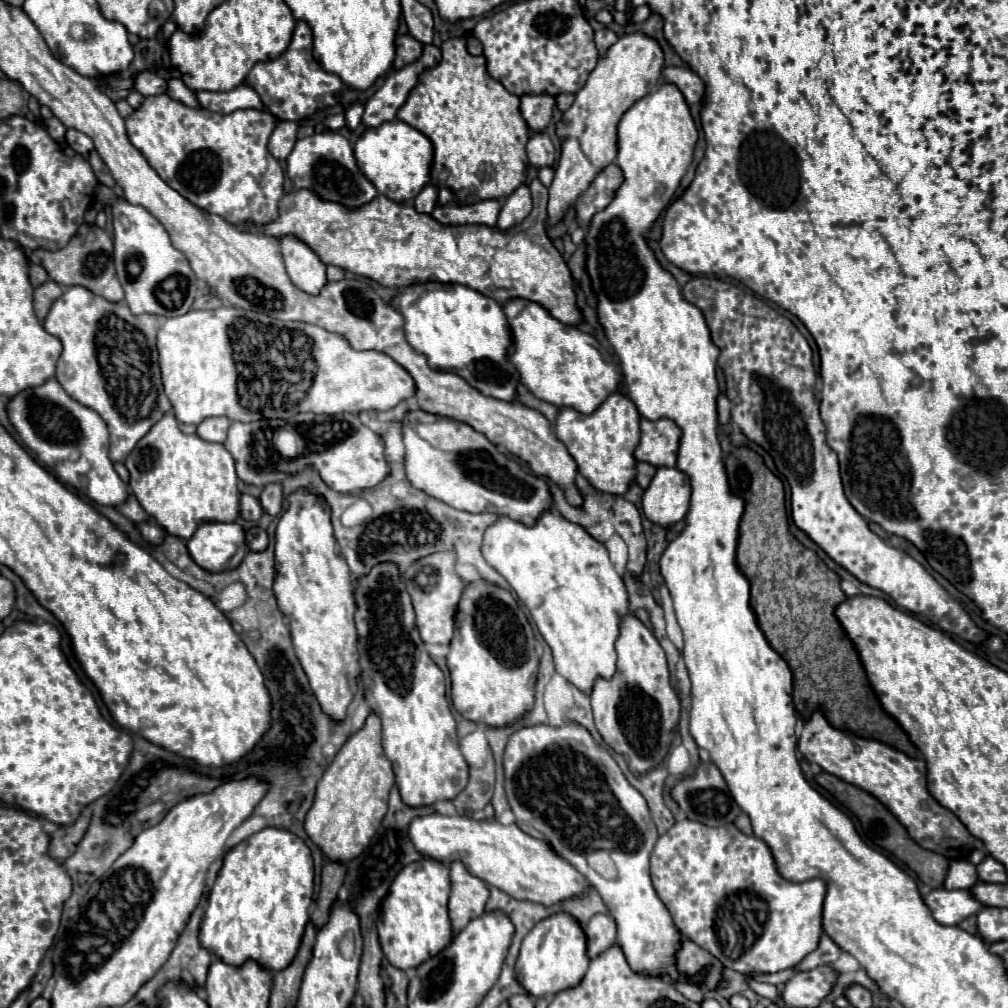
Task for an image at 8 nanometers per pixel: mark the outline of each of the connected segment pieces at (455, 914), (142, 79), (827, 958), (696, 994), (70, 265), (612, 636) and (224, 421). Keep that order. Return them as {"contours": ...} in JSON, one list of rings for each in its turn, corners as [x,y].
{"contours":[[[[454,861],[450,865],[448,915],[454,935],[458,935],[458,931],[462,931],[462,927],[470,923],[470,919],[480,917],[484,913],[488,897],[490,893],[482,879],[470,875],[460,861]]],[[[142,71],[138,77],[136,77],[136,83],[134,83],[134,89],[142,95],[160,95],[160,93],[166,93],[168,89],[168,83],[164,77],[156,75],[156,73],[150,73],[150,71]]],[[[824,933],[824,935],[820,937],[818,949],[812,951],[802,963],[798,963],[798,965],[796,965],[796,971],[810,971],[810,969],[820,967],[820,965],[826,965],[826,963],[830,965],[830,963],[834,963],[840,955],[842,955],[842,949]]],[[[683,981],[671,983],[687,999],[698,1003],[703,1001],[703,994],[698,986]]],[[[82,223],[78,227],[78,233],[70,239],[70,243],[58,251],[44,251],[44,249],[36,249],[30,253],[30,263],[38,263],[42,265],[50,279],[60,283],[60,285],[80,285],[90,289],[92,293],[108,299],[108,301],[122,301],[124,299],[124,291],[118,283],[116,271],[114,271],[114,259],[112,259],[112,239],[108,237],[108,233],[96,225],[88,225]]],[[[550,509],[550,511],[542,513],[540,519],[538,519],[532,527],[526,527],[524,523],[518,523],[518,521],[506,517],[506,515],[500,515],[500,517],[496,519],[496,523],[492,523],[492,525],[486,529],[486,533],[484,533],[482,555],[484,555],[484,559],[486,559],[502,577],[506,577],[506,581],[508,581],[510,587],[516,591],[516,595],[520,597],[520,601],[530,609],[530,615],[532,615],[538,631],[542,633],[542,637],[546,639],[546,643],[548,643],[550,649],[552,649],[554,663],[556,663],[556,671],[558,671],[562,677],[566,677],[570,683],[574,683],[574,685],[576,685],[578,689],[582,689],[584,693],[590,693],[596,675],[600,675],[600,677],[604,677],[604,679],[610,679],[610,677],[614,675],[614,671],[616,671],[616,651],[614,651],[614,643],[616,643],[618,633],[620,633],[620,631],[618,631],[620,619],[628,613],[628,593],[626,593],[626,587],[624,587],[622,577],[616,573],[614,565],[612,565],[610,559],[608,559],[606,547],[604,547],[600,541],[596,541],[584,527],[580,527],[580,525],[576,525],[576,523],[570,523],[570,521],[564,519],[558,511]]],[[[208,417],[198,425],[198,435],[202,439],[206,439],[206,441],[224,443],[228,427],[230,427],[230,419],[228,417]]]]}

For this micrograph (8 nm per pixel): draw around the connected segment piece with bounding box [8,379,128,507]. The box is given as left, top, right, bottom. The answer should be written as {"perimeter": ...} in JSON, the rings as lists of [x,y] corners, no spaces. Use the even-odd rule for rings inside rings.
{"perimeter":[[[56,379],[40,387],[30,387],[8,401],[10,423],[20,439],[32,449],[42,465],[46,465],[62,483],[72,485],[100,505],[118,507],[128,497],[126,483],[114,471],[108,457],[108,429],[102,417],[74,401]]]}

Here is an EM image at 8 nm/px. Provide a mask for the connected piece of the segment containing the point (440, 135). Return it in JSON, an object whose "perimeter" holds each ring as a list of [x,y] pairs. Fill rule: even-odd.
{"perimeter":[[[454,37],[454,39],[448,39],[442,43],[442,61],[432,67],[432,69],[424,69],[418,77],[418,85],[410,91],[406,103],[398,109],[398,119],[406,121],[408,125],[412,125],[414,129],[422,131],[428,139],[432,139],[432,145],[434,145],[434,163],[432,163],[432,173],[430,173],[430,183],[436,185],[436,187],[448,187],[454,191],[454,197],[458,203],[462,205],[470,205],[470,203],[476,203],[476,201],[482,201],[482,199],[506,199],[516,187],[520,187],[524,181],[526,181],[526,143],[528,143],[528,125],[526,121],[522,119],[522,113],[520,113],[520,99],[516,95],[512,95],[510,91],[506,91],[496,79],[492,79],[486,71],[486,59],[484,55],[470,55],[468,49],[466,49],[466,39],[464,37]]]}

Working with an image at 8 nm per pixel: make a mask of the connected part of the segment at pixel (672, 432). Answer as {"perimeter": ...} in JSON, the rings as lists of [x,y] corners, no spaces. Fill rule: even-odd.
{"perimeter":[[[640,419],[640,443],[634,451],[636,461],[646,461],[654,467],[676,467],[680,429],[670,419]]]}

